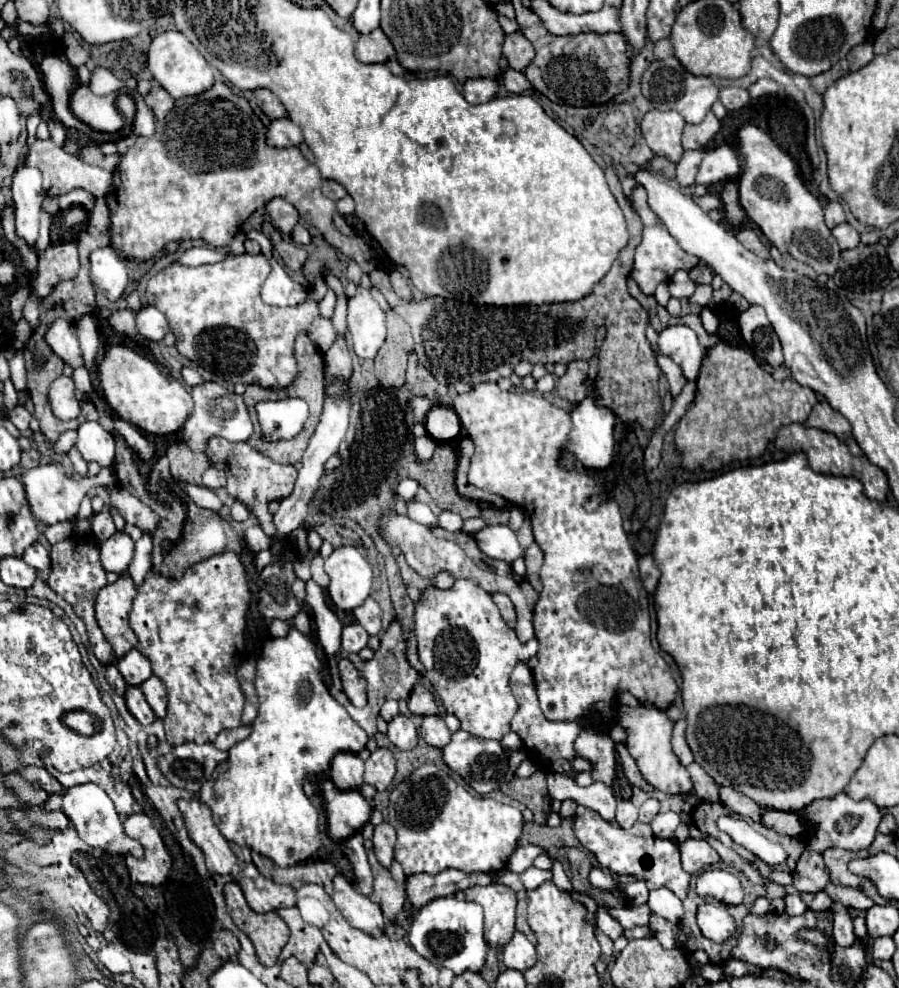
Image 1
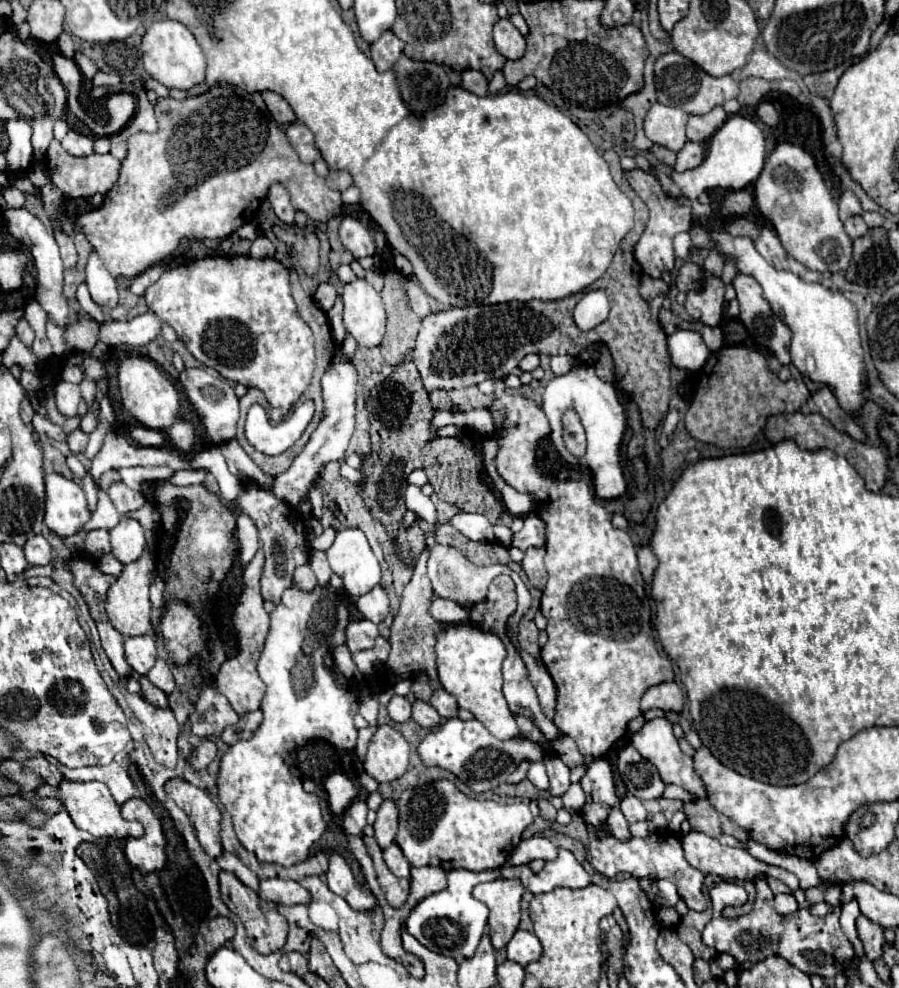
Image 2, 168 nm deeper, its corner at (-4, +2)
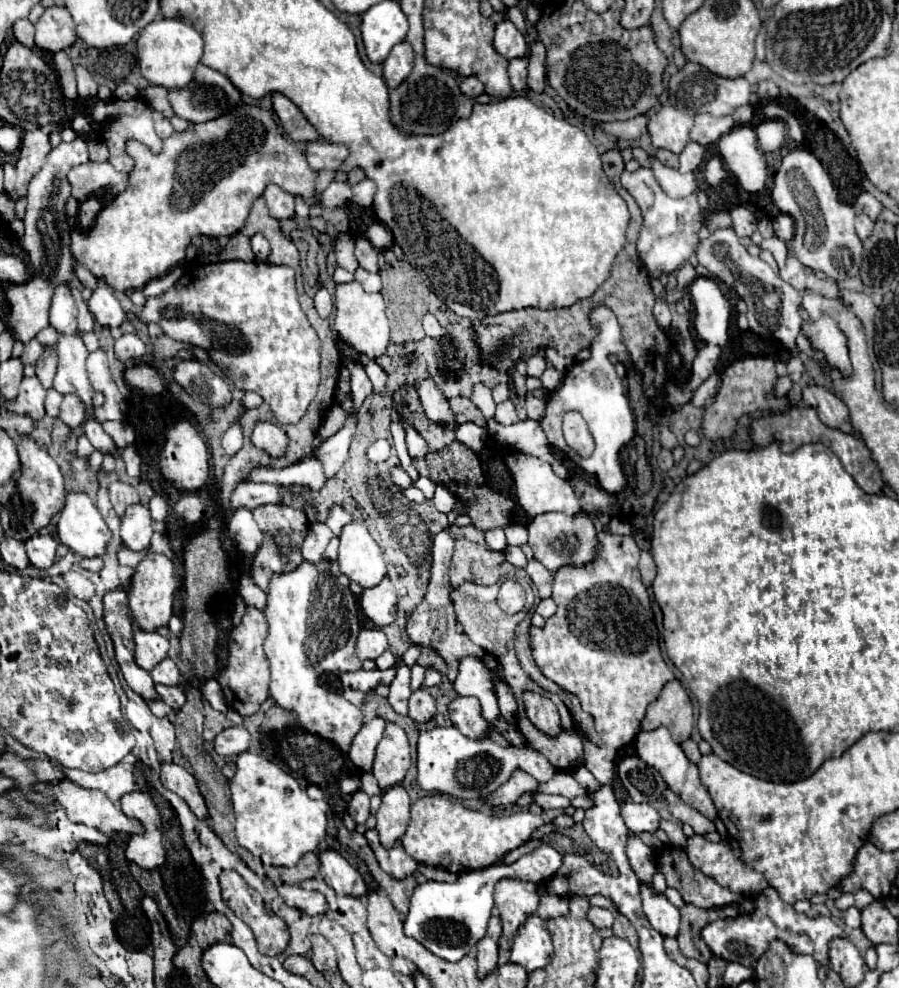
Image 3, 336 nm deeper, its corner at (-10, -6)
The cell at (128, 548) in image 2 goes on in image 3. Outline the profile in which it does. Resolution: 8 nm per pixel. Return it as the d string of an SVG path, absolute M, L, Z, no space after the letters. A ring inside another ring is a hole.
M135 503L127 507L125 515L121 517L121 539L123 545L131 551L141 551L149 545L153 527L153 519L149 515L149 507L145 503Z

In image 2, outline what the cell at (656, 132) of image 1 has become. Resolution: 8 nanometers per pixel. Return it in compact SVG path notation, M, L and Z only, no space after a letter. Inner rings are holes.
M655 103L647 115L645 115L645 135L671 151L681 151L681 147L687 143L685 139L685 123L687 113L681 111L681 107L667 107L661 103Z

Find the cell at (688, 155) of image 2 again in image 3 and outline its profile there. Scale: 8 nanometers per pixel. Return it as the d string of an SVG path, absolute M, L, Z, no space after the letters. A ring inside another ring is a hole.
M689 141L687 147L679 153L679 171L681 173L687 173L687 171L695 171L701 161L703 161L703 153L705 153L705 147L695 143L695 141Z

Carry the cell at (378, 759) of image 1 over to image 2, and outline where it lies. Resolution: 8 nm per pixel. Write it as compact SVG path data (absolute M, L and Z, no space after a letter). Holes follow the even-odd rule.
M381 725L371 739L367 757L363 761L367 775L377 779L379 783L389 783L405 773L407 763L409 743L393 727Z

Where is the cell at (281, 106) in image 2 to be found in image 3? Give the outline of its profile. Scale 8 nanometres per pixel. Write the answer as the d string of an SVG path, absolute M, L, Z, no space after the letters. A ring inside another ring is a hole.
M273 93L273 111L279 117L279 123L283 125L285 133L293 139L293 141L301 141L301 143L309 143L319 139L319 133L315 131L315 127L307 121L307 117L301 113L301 109L287 99L281 93Z

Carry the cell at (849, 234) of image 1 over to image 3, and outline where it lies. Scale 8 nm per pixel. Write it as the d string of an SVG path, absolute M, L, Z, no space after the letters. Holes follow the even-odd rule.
M857 213L855 215L855 231L857 231L859 239L865 241L871 235L871 231L873 231L873 221L865 213Z

